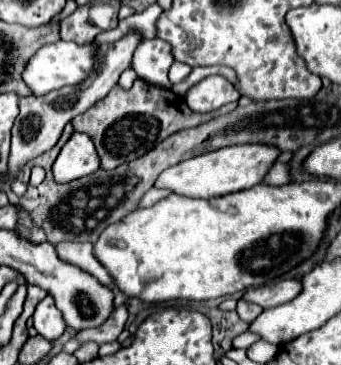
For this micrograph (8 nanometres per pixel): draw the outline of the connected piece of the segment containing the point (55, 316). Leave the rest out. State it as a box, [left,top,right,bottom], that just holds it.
[33,295,67,341]

